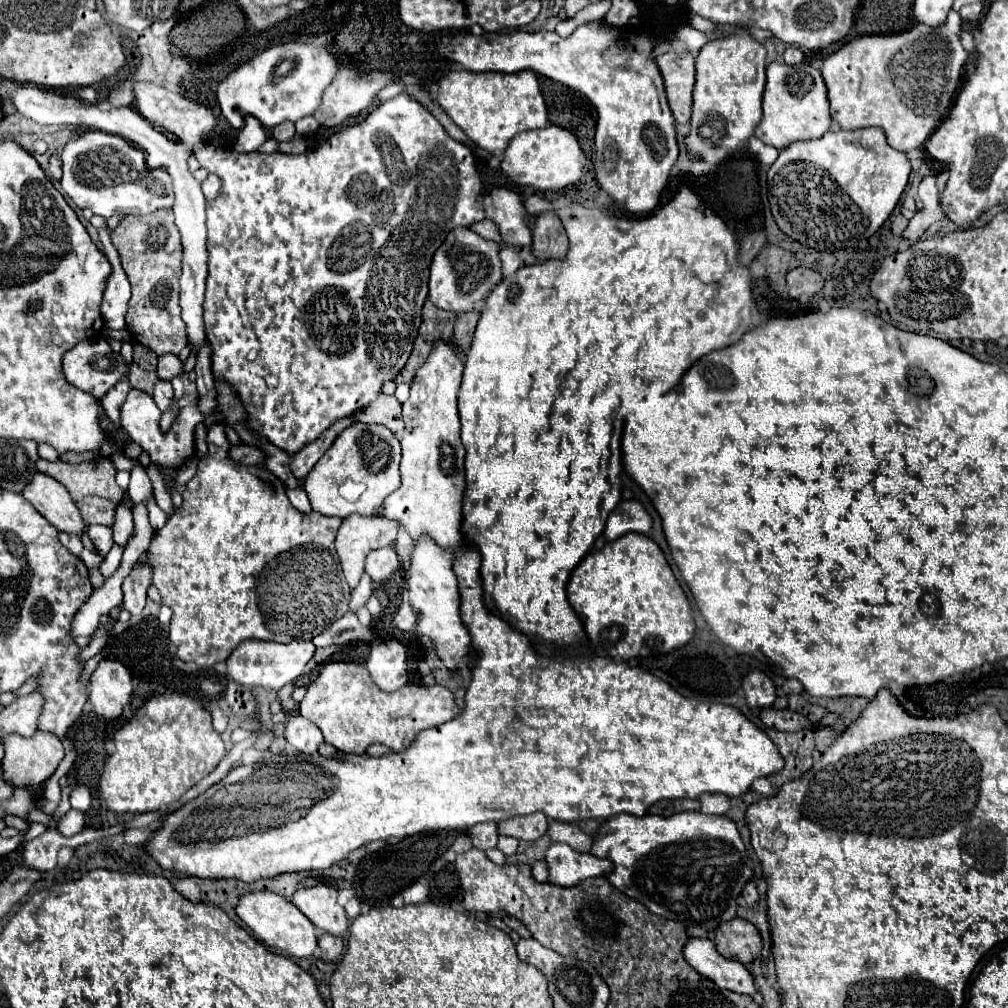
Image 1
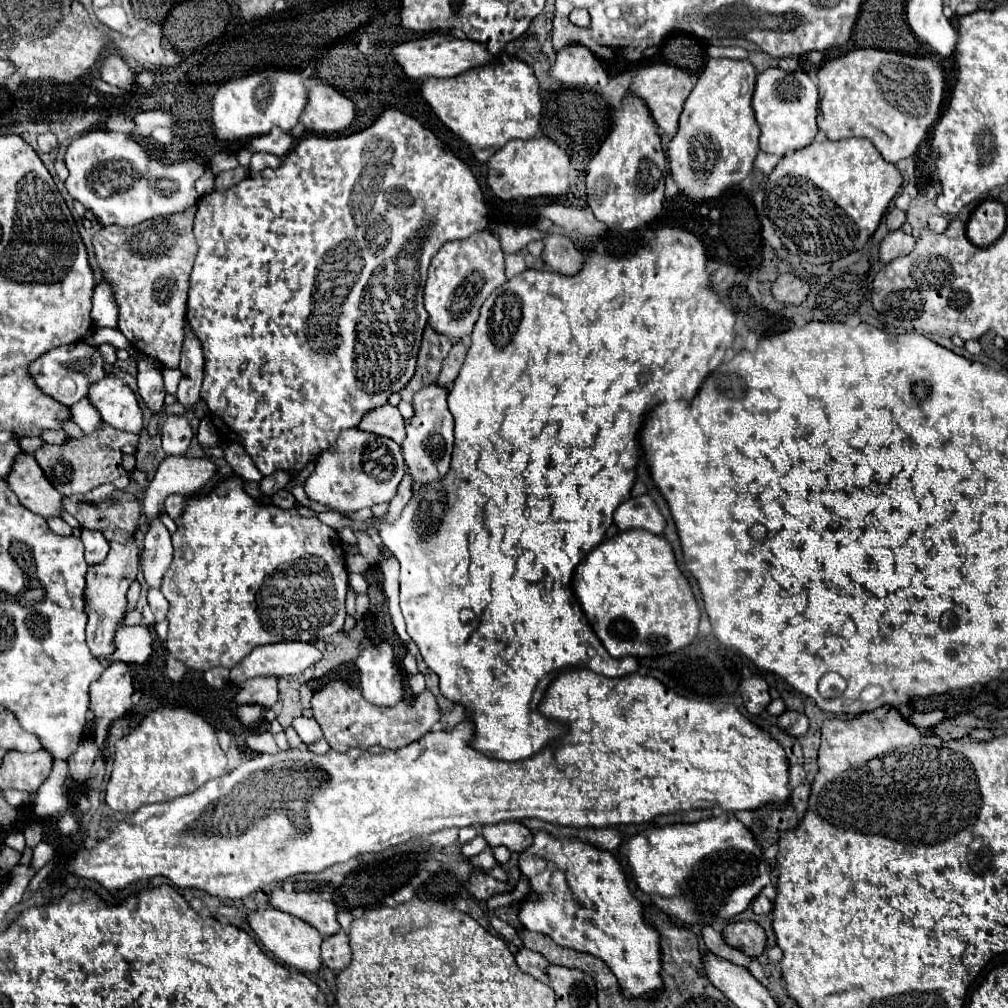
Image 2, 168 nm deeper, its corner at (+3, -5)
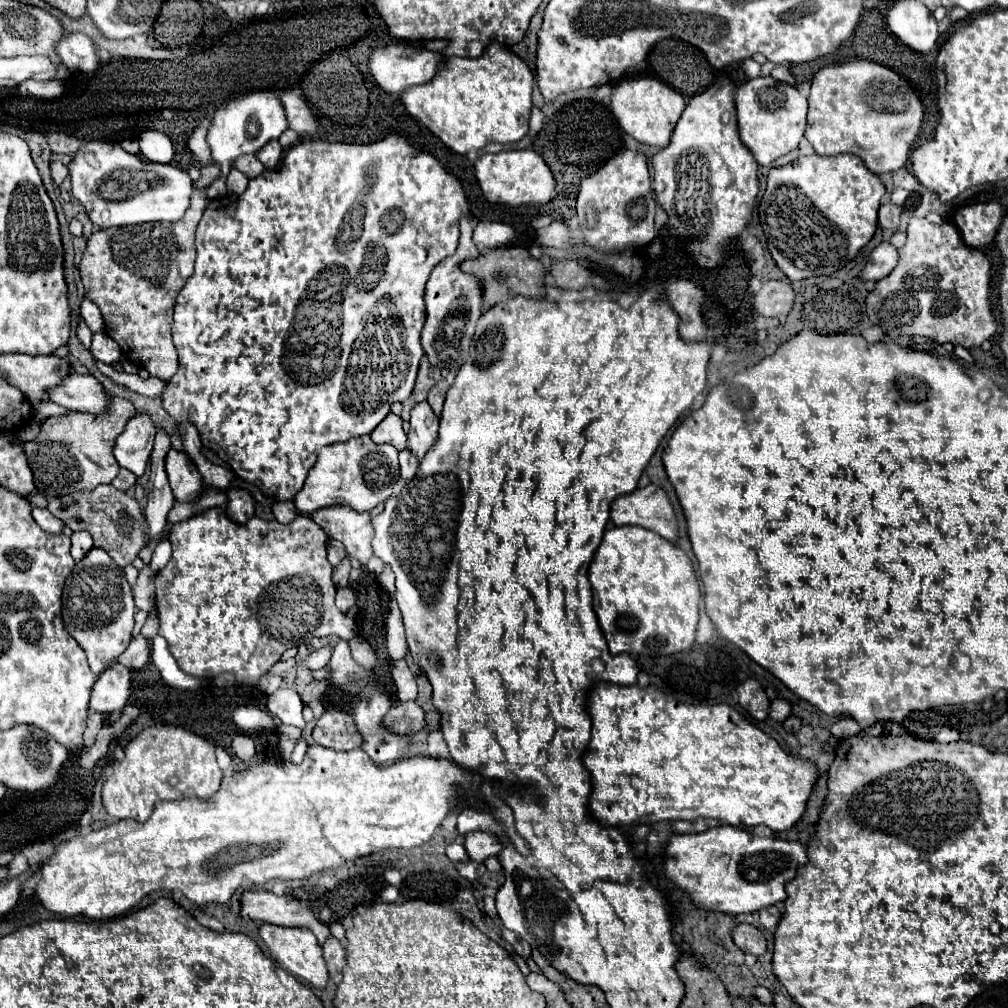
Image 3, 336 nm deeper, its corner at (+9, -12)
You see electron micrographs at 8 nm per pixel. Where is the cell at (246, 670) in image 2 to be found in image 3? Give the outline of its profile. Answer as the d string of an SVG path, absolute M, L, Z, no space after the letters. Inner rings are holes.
M322 646L318 650L312 650L312 654L304 660L312 670L320 670L328 666L328 660L332 656L332 646Z

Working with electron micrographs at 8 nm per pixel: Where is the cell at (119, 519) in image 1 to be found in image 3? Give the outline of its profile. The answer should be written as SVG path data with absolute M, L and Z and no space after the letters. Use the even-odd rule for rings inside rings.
M92 548L66 578L66 586L62 592L62 620L70 636L80 644L80 648L88 656L90 670L98 676L106 670L110 662L114 662L132 640L134 628L134 598L132 588L124 578L124 570L110 562L110 556Z

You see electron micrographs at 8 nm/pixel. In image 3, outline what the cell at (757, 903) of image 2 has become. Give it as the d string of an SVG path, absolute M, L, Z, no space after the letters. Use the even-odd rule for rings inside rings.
M768 906L768 908L762 908L760 910L760 924L766 928L766 930L774 930L780 922L780 910L778 906Z

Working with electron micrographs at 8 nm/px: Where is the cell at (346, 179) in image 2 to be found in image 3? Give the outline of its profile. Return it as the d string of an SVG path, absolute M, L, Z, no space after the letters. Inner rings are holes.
M386 136L380 142L364 146L342 142L300 142L292 146L278 170L264 170L258 178L252 178L246 192L240 196L212 200L198 224L196 270L180 290L174 306L172 340L180 366L166 382L162 408L176 422L188 420L194 424L204 448L226 462L242 480L258 486L272 502L294 500L322 446L370 434L390 414L390 406L394 402L410 398L420 358L424 356L420 346L420 330L426 322L424 286L434 266L456 252L460 236L458 220L464 214L468 214L468 200L460 180L448 174L434 156L418 156L418 150L402 136Z

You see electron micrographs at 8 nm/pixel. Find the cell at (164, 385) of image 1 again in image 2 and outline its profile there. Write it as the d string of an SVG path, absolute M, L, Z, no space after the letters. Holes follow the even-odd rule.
M168 415L162 425L162 447L166 455L184 455L192 441L190 421L182 415Z

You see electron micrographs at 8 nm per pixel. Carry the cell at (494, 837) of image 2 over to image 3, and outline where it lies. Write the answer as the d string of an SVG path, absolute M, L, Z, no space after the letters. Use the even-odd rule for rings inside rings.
M468 832L464 836L464 848L472 862L484 862L490 856L498 856L500 842L488 832Z

